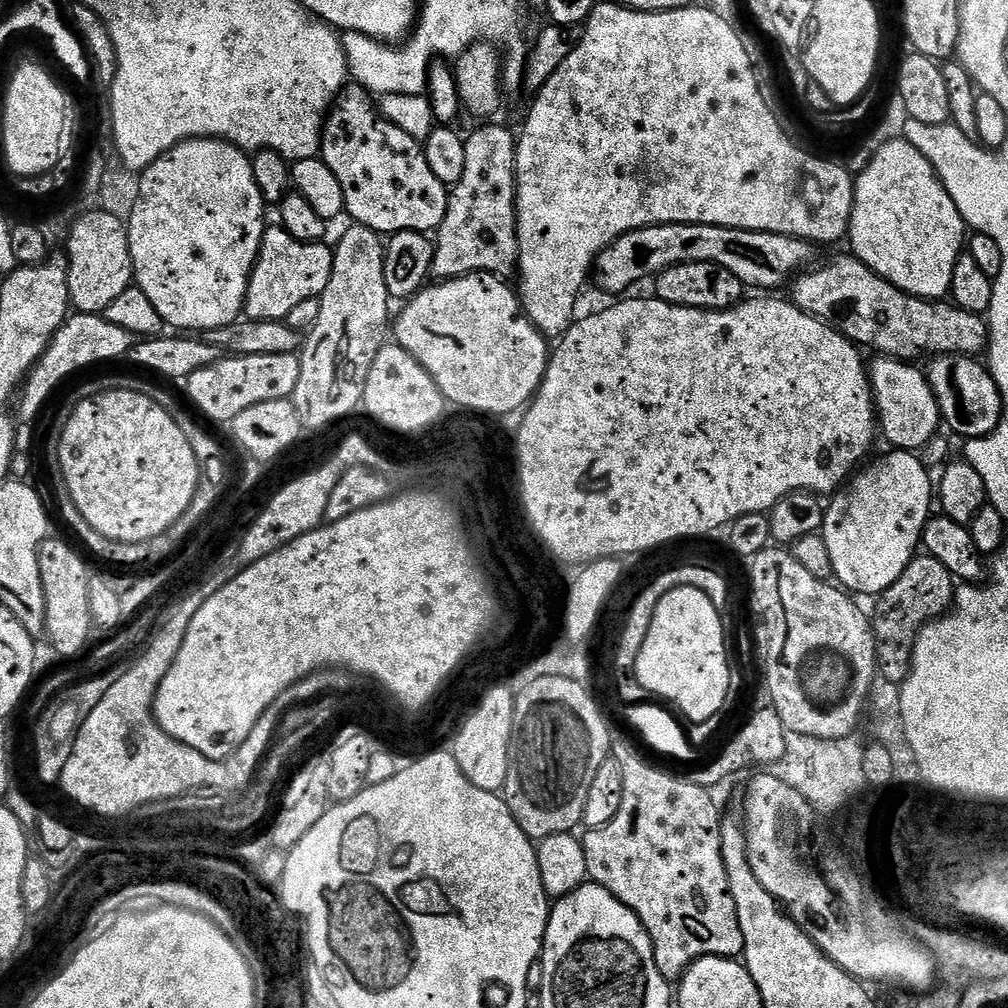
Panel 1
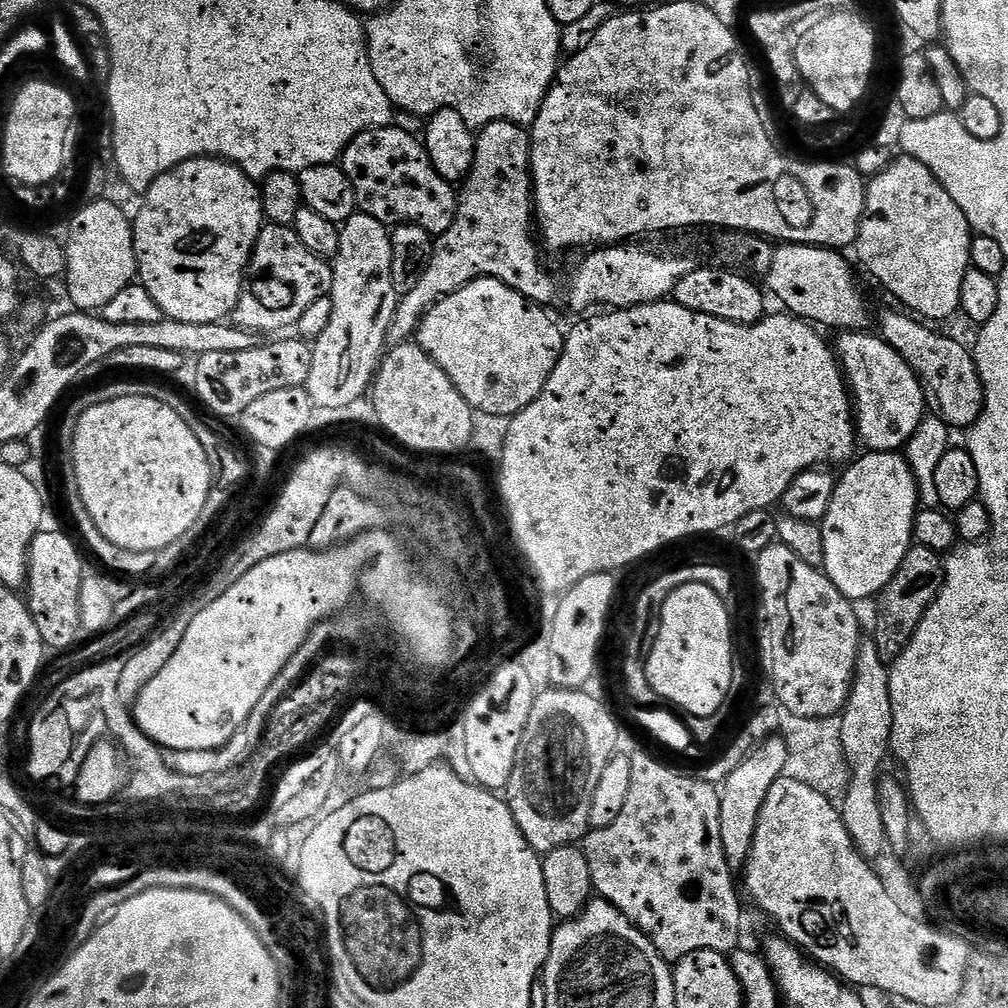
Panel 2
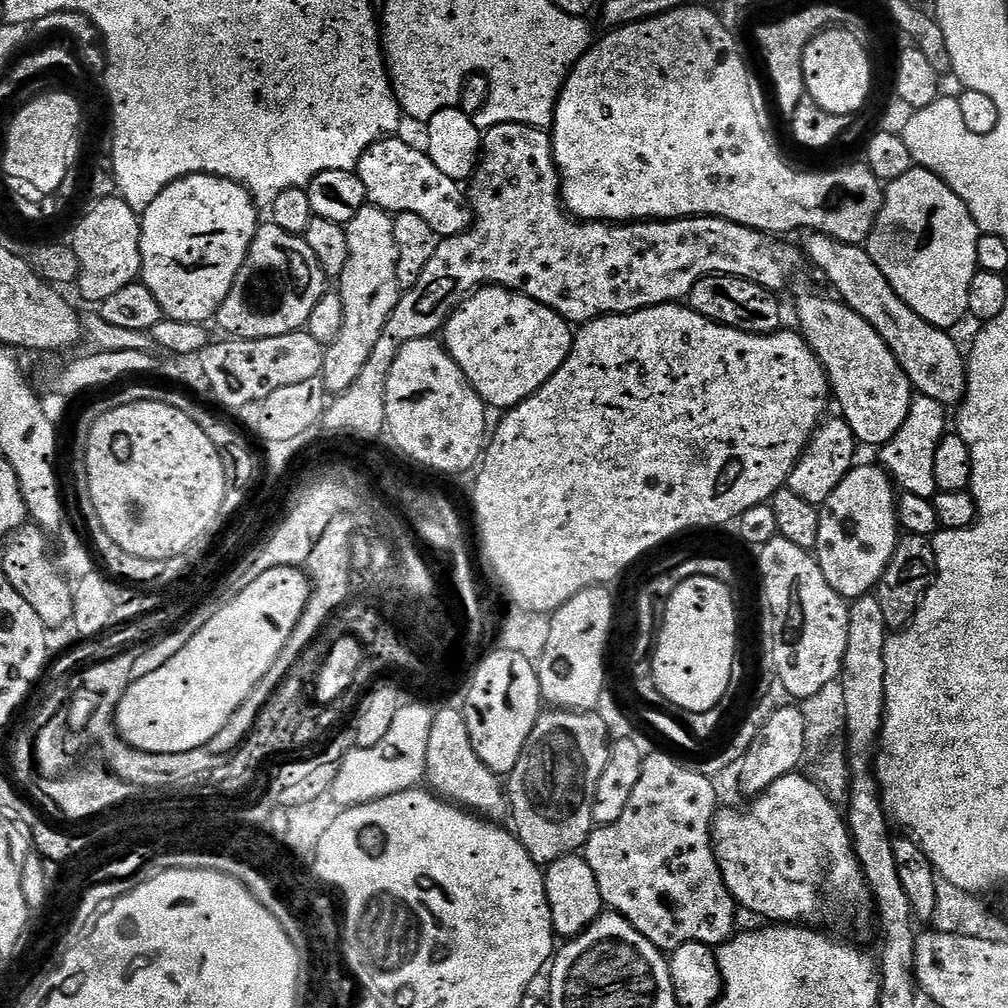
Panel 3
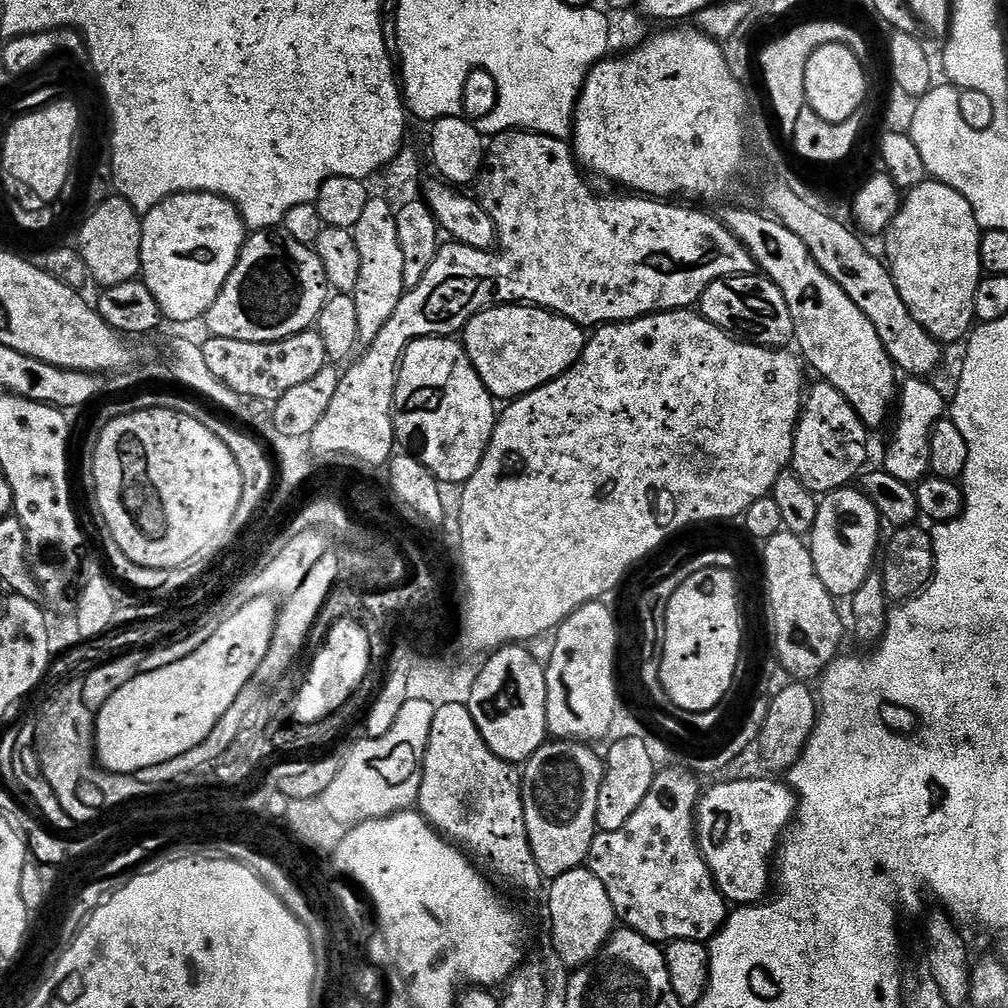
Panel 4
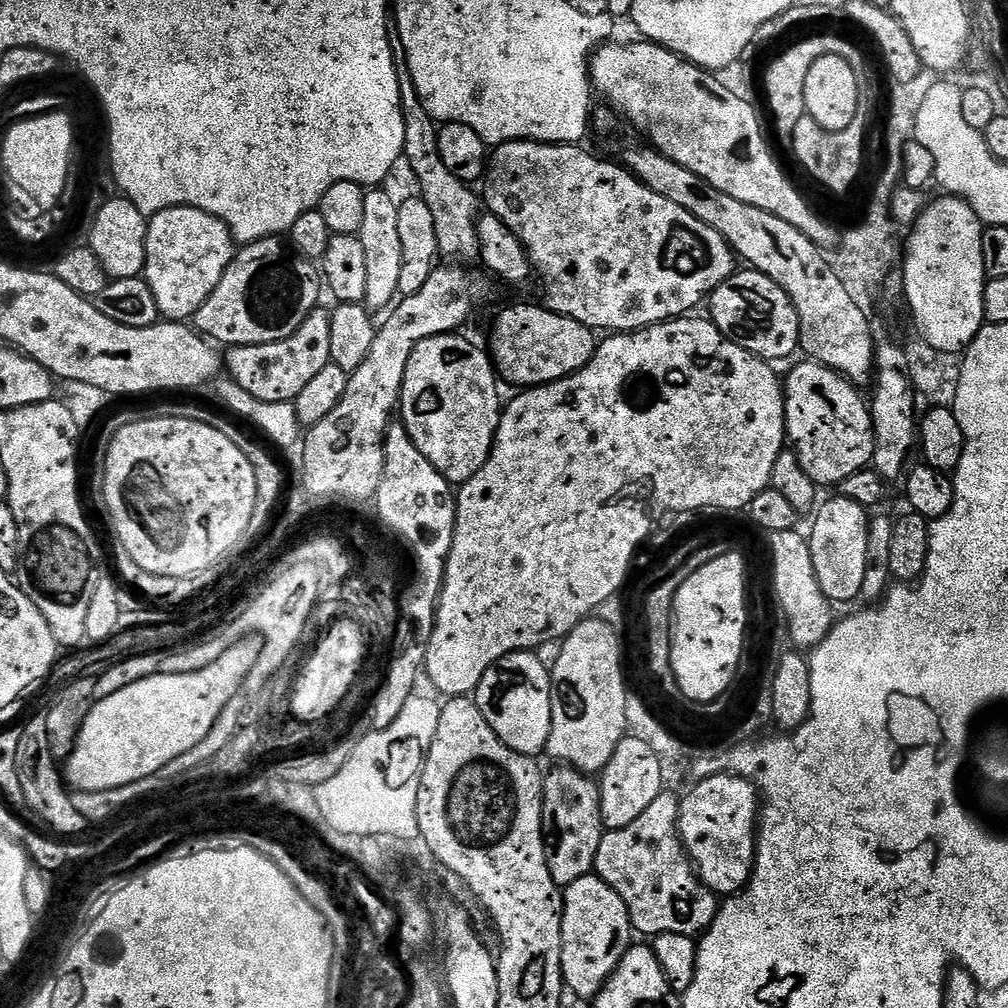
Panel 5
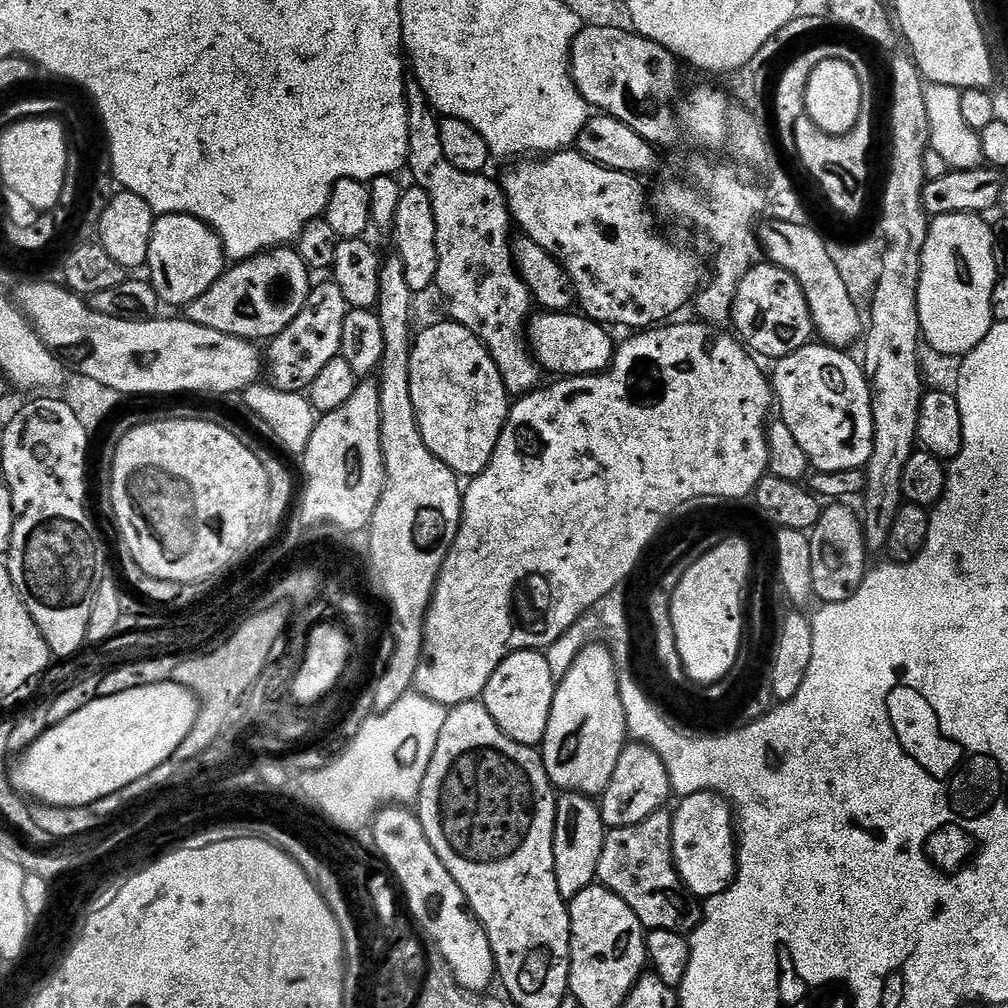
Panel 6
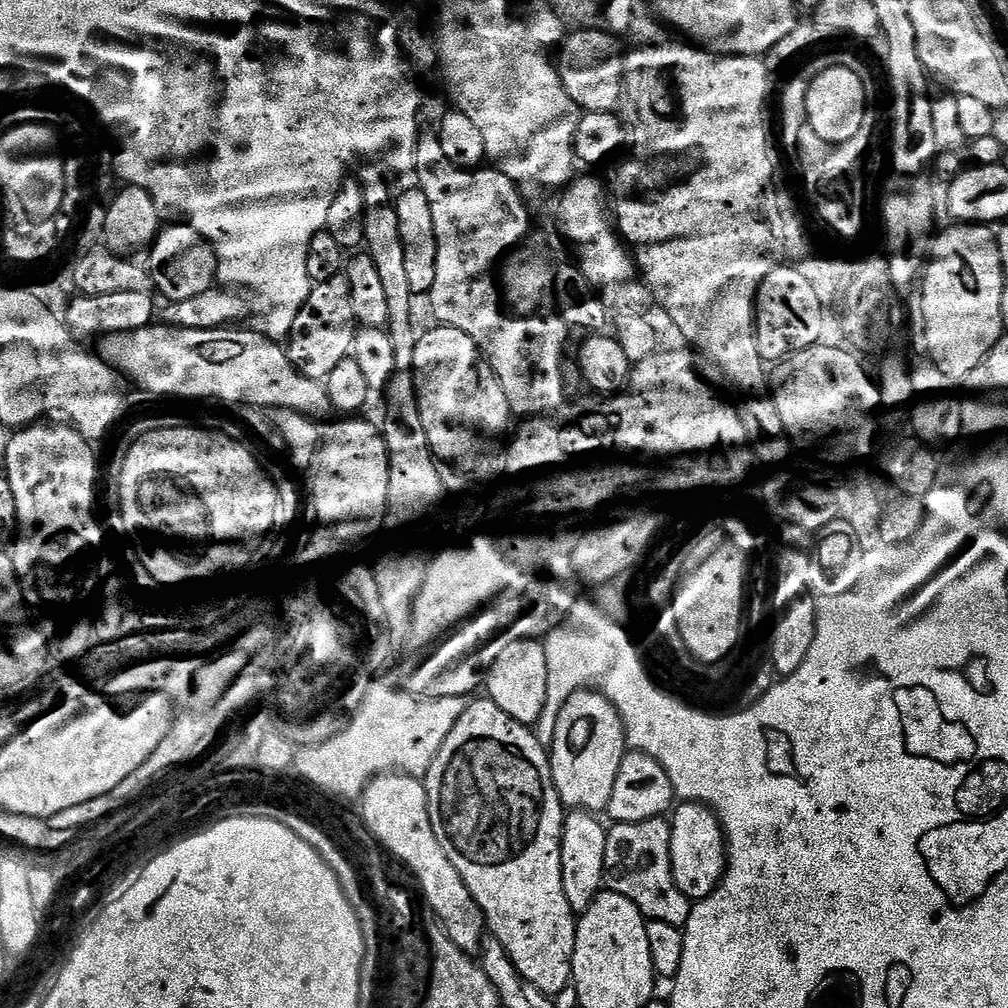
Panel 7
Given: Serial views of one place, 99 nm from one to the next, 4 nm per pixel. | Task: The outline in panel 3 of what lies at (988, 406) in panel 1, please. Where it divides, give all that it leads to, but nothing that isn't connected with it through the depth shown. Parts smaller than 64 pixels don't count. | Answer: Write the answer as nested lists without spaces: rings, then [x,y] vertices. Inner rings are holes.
[[[809,232],[803,238],[803,255],[807,259],[809,256],[820,267],[821,274],[836,287],[835,295],[841,301],[878,330],[882,342],[890,346],[906,378],[910,378],[913,389],[945,406],[963,404],[968,392],[966,357],[958,352],[958,346],[945,329],[918,318],[918,314],[914,314],[914,310],[894,294],[890,282],[886,282],[886,274],[874,266],[874,258],[870,258],[867,247],[843,244],[821,232]]]

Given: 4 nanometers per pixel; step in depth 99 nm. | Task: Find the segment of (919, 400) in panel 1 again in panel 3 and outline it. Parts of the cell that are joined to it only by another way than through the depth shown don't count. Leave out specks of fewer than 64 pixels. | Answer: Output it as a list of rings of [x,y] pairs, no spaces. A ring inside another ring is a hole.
[[[804,292],[797,298],[796,316],[800,319],[798,331],[822,362],[824,372],[828,376],[831,395],[834,397],[835,403],[836,400],[840,403],[839,415],[848,423],[857,441],[861,445],[883,446],[890,443],[898,433],[910,412],[914,395],[912,383],[910,378],[906,378],[898,358],[894,358],[890,346],[886,346],[886,342],[882,342],[878,330],[874,330],[874,326],[870,326],[870,322],[866,322],[866,318],[862,318],[854,310],[850,310],[847,304],[829,296],[819,296],[816,292]]]

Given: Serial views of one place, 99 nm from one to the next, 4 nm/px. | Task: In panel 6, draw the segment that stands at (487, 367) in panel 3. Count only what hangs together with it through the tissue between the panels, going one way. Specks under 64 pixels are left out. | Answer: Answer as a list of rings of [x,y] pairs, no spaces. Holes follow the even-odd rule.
[[[541,311],[533,315],[526,325],[526,335],[530,351],[537,364],[545,373],[560,372],[561,377],[594,376],[605,372],[612,365],[614,343],[605,325],[597,320],[589,320],[575,311],[549,312]],[[539,314],[541,316],[539,316]],[[576,315],[576,316],[575,316]]]

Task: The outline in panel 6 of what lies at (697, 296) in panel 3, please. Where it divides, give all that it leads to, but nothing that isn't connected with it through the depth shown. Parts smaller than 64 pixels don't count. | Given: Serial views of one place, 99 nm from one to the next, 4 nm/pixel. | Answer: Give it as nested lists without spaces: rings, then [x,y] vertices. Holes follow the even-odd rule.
[[[771,262],[753,263],[738,282],[732,303],[731,327],[745,348],[757,357],[775,362],[813,339],[814,329],[810,306],[799,282],[786,270]]]

